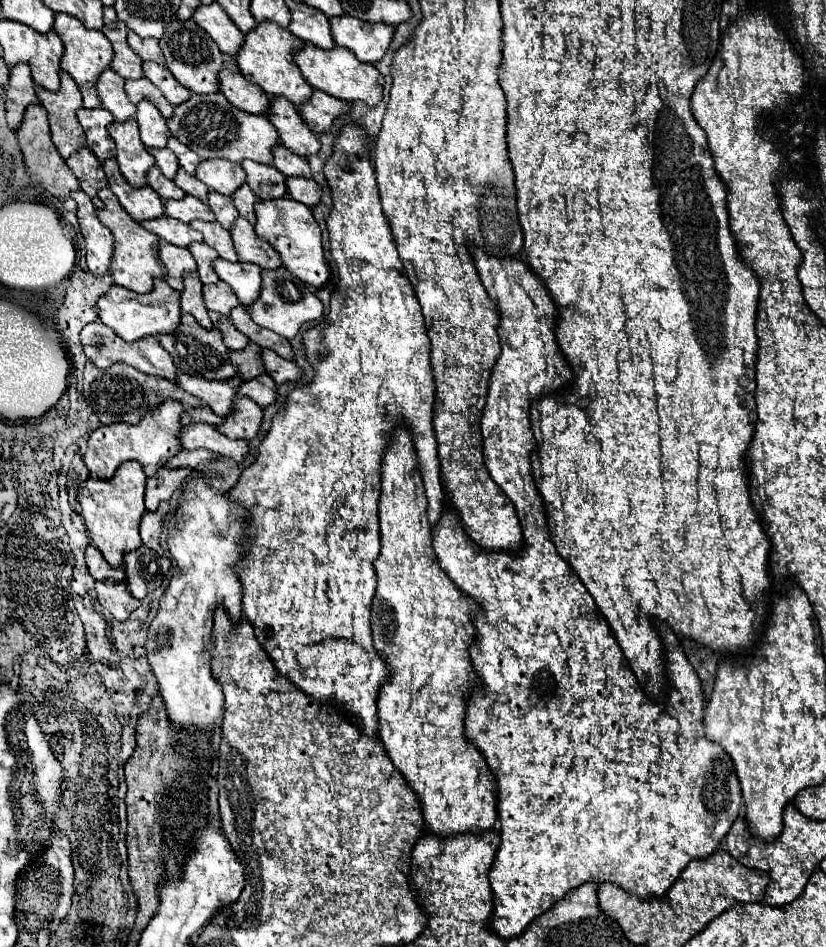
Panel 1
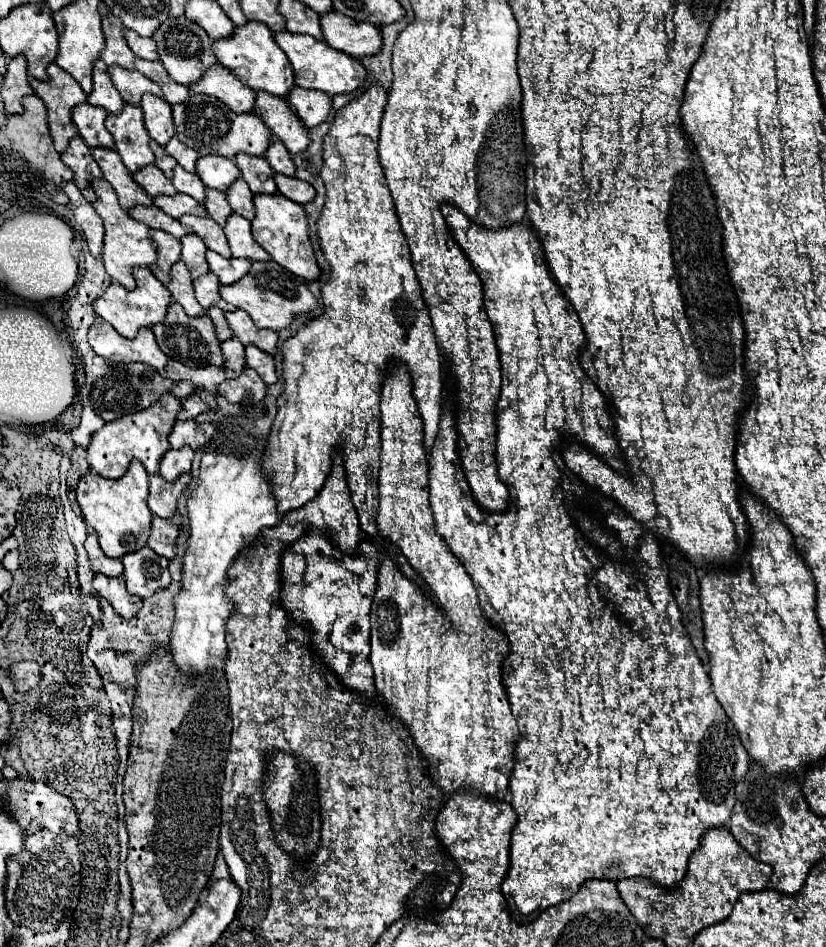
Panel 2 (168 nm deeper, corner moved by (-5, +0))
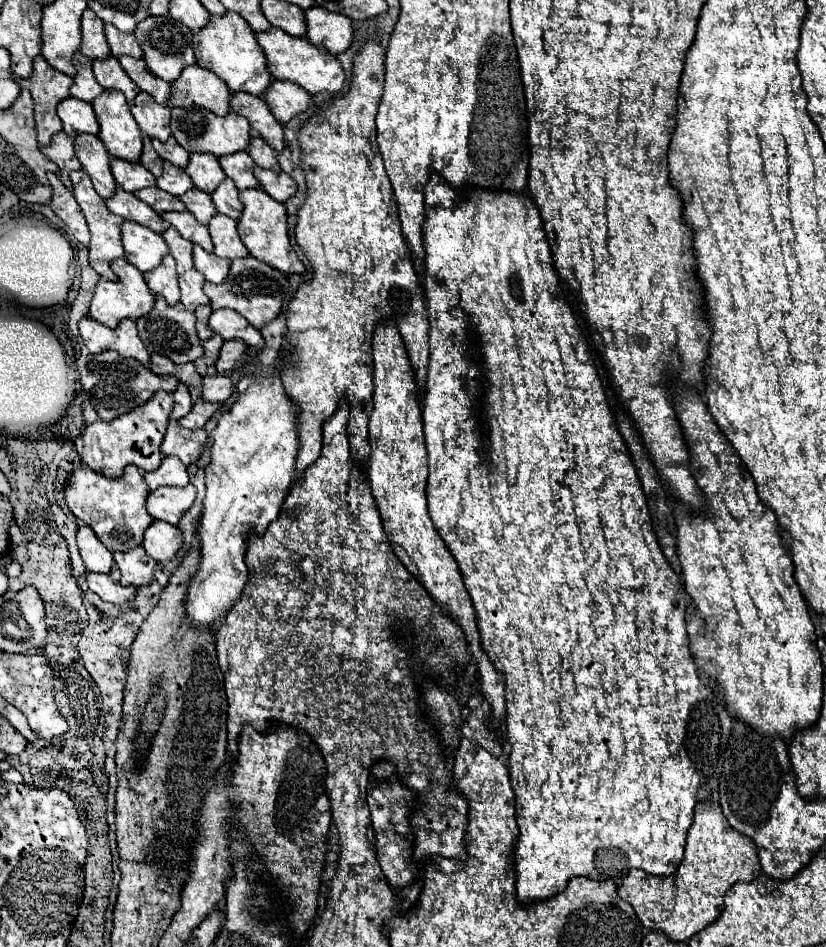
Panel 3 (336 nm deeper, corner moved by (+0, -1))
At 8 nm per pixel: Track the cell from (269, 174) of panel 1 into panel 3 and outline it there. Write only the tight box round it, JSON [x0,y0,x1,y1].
[218,152,260,190]

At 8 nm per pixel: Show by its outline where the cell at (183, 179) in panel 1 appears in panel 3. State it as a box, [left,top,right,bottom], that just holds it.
[158,162,194,196]

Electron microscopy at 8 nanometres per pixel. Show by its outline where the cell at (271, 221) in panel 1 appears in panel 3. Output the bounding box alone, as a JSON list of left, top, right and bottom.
[238,190,306,274]

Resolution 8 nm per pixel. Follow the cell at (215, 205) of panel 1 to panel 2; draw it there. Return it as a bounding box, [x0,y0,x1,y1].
[203,189,231,225]

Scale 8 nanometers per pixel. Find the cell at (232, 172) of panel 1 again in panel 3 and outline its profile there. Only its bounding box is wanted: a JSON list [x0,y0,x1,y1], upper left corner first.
[186,154,226,194]

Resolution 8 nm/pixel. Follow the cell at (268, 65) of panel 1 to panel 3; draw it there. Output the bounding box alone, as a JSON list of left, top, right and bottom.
[194,12,272,96]

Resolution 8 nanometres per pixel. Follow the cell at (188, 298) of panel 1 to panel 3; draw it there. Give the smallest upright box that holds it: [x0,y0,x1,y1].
[144,254,180,306]

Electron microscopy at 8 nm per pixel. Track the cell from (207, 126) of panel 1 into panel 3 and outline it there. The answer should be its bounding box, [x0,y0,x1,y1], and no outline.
[172,106,250,156]

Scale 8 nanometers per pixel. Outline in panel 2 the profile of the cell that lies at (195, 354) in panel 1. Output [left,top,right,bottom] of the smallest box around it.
[151,303,223,367]

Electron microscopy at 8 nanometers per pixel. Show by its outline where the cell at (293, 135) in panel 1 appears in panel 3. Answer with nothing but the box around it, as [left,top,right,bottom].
[230,92,284,152]

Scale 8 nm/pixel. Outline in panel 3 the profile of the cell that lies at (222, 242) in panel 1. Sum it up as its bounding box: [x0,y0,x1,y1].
[162,212,214,252]

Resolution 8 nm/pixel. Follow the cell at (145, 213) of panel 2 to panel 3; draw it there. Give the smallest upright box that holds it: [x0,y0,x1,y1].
[106,186,170,234]

